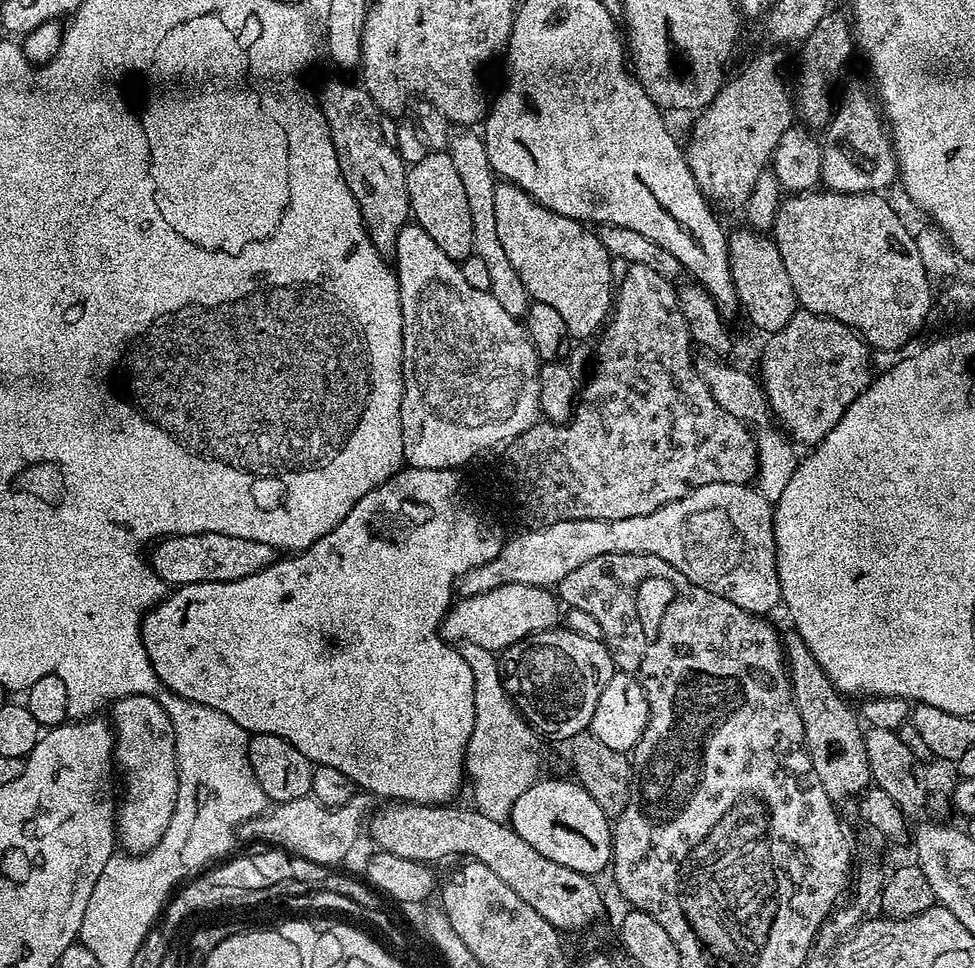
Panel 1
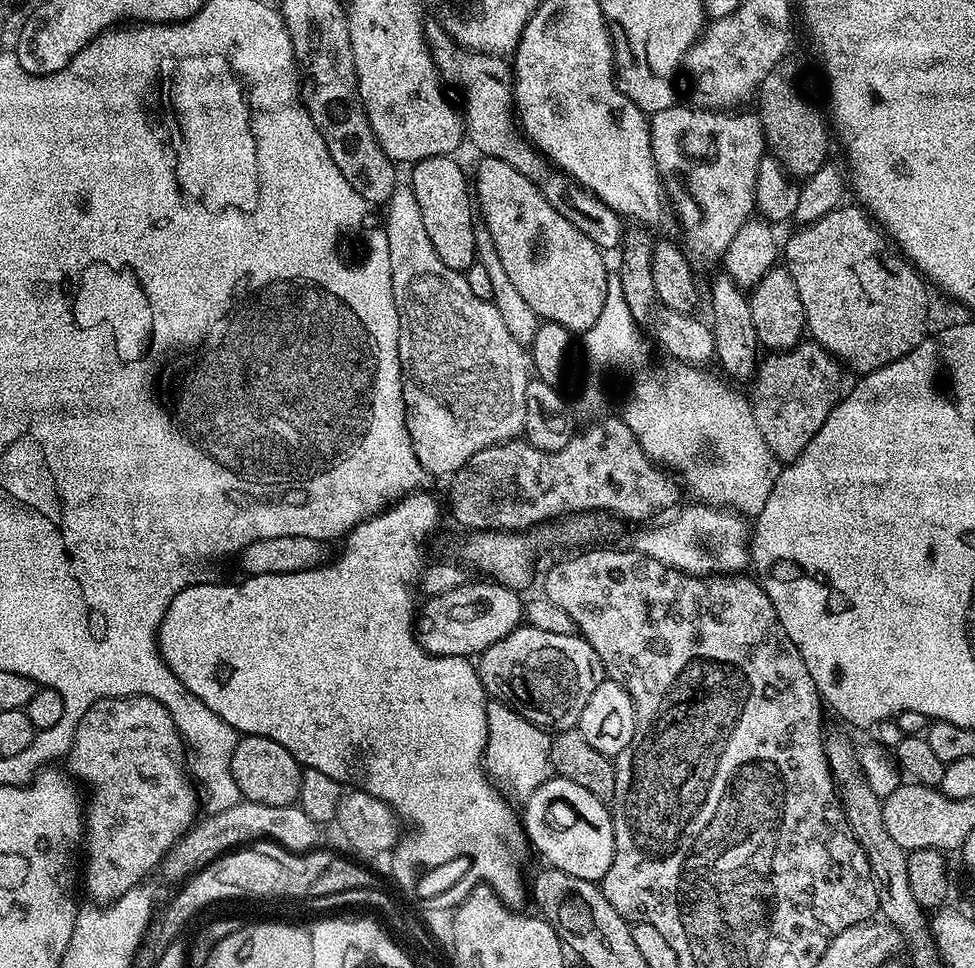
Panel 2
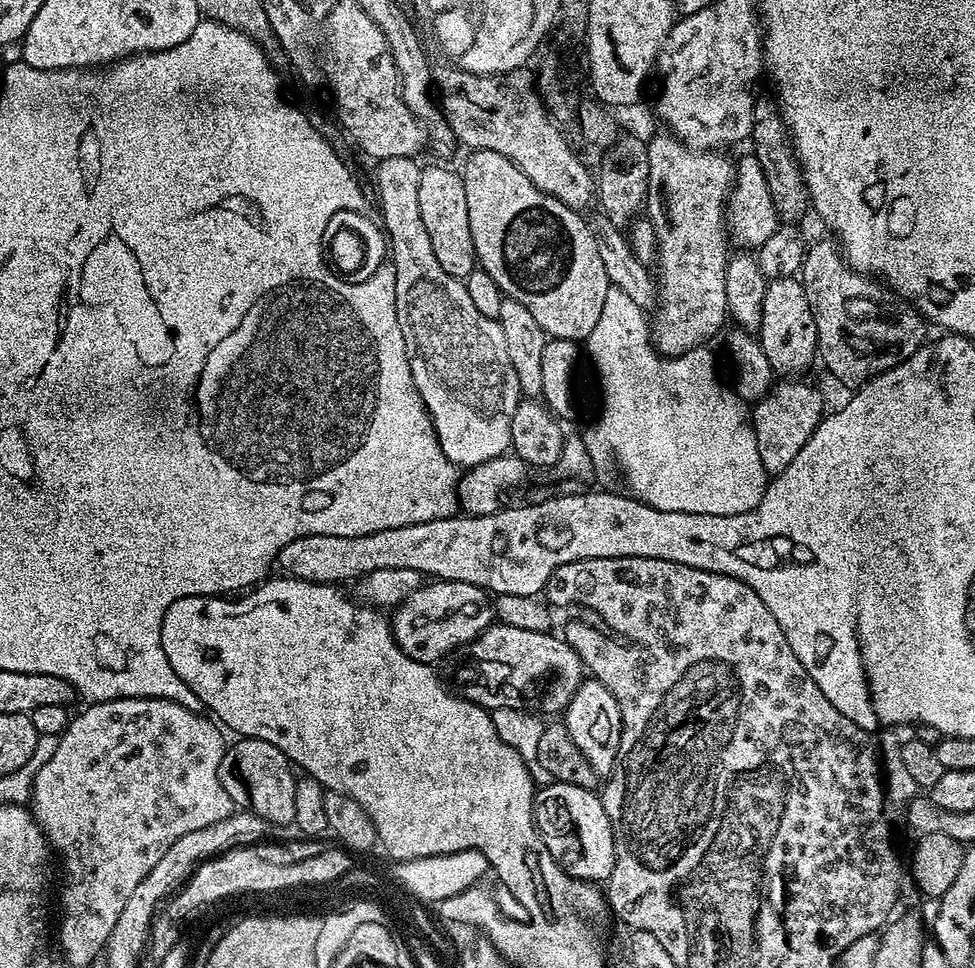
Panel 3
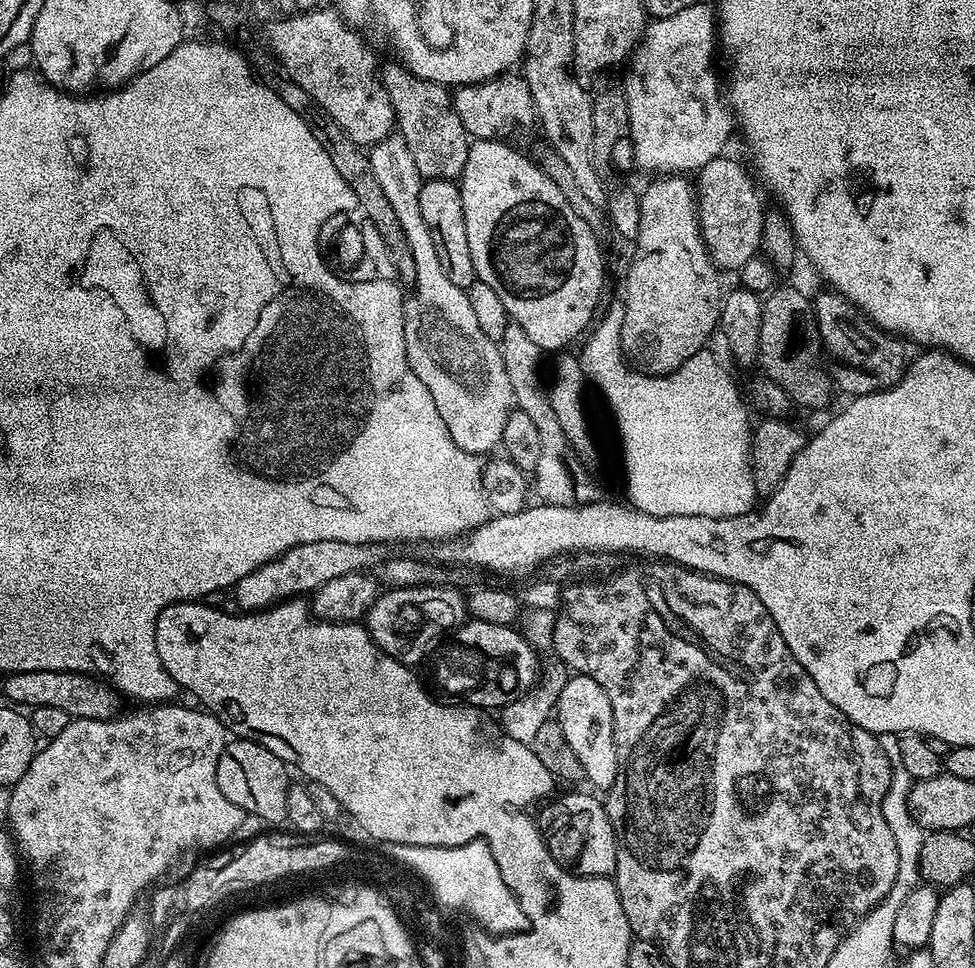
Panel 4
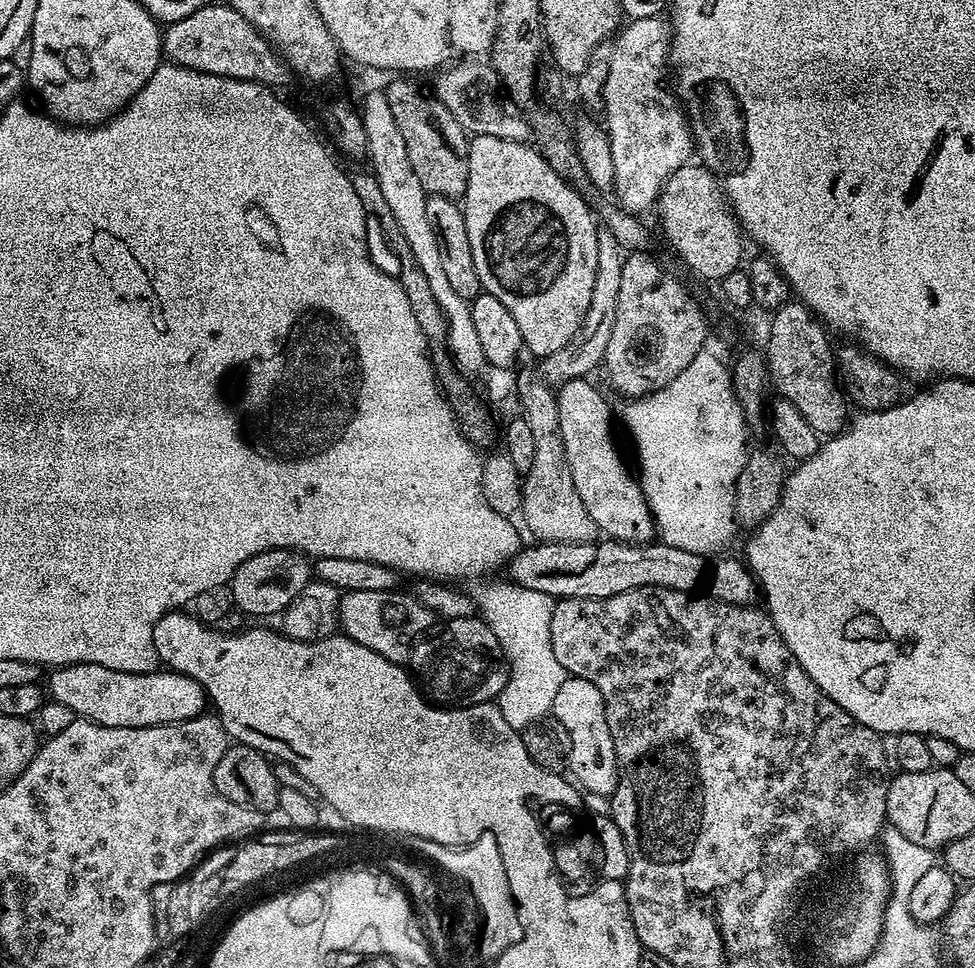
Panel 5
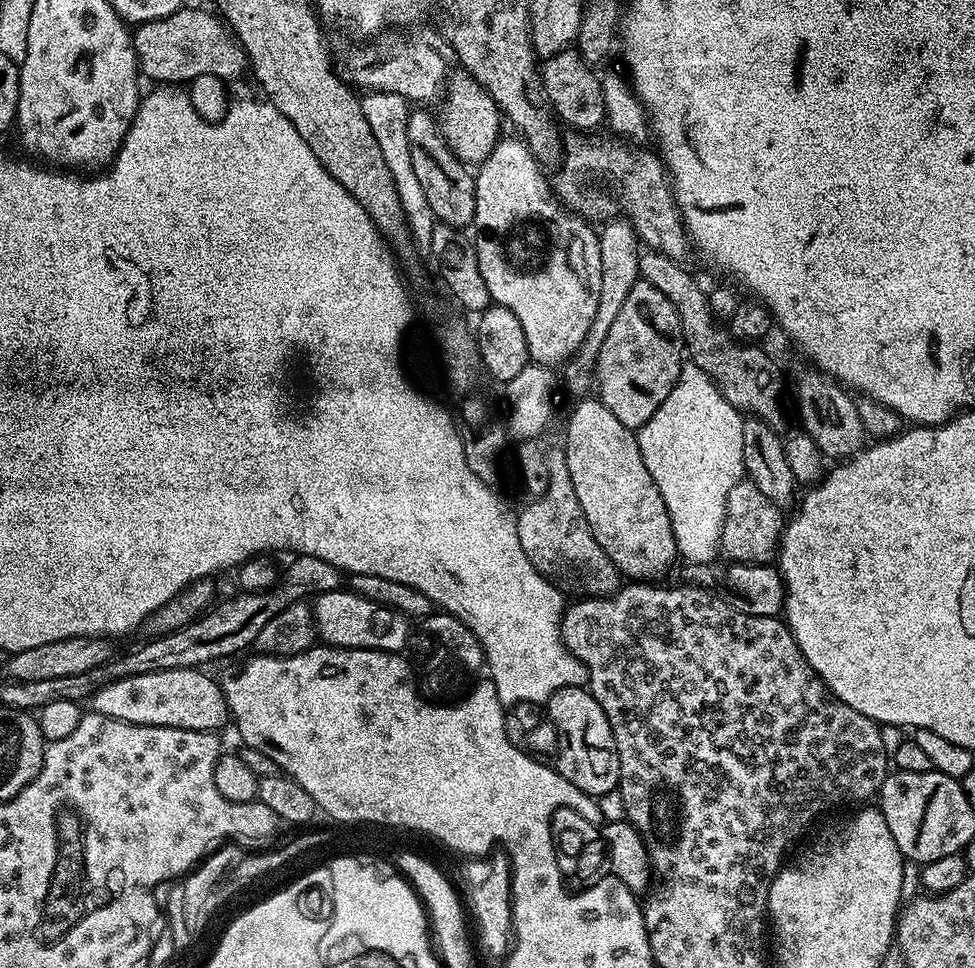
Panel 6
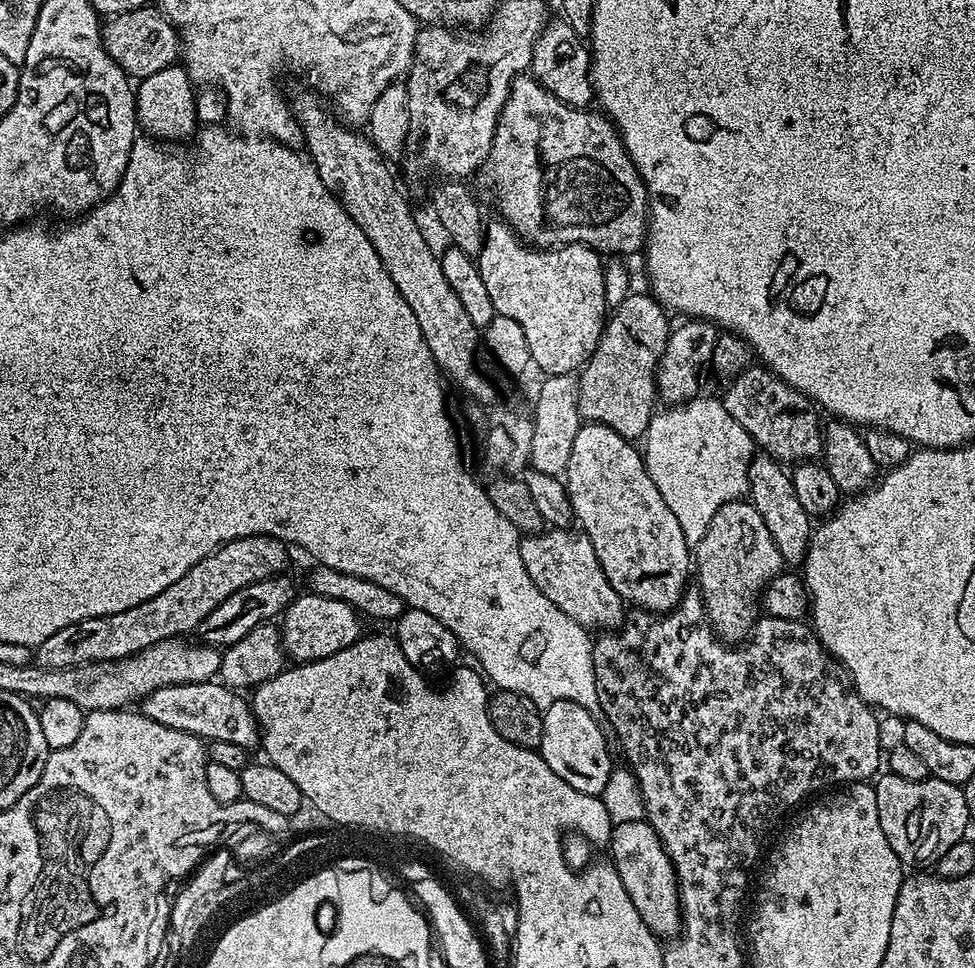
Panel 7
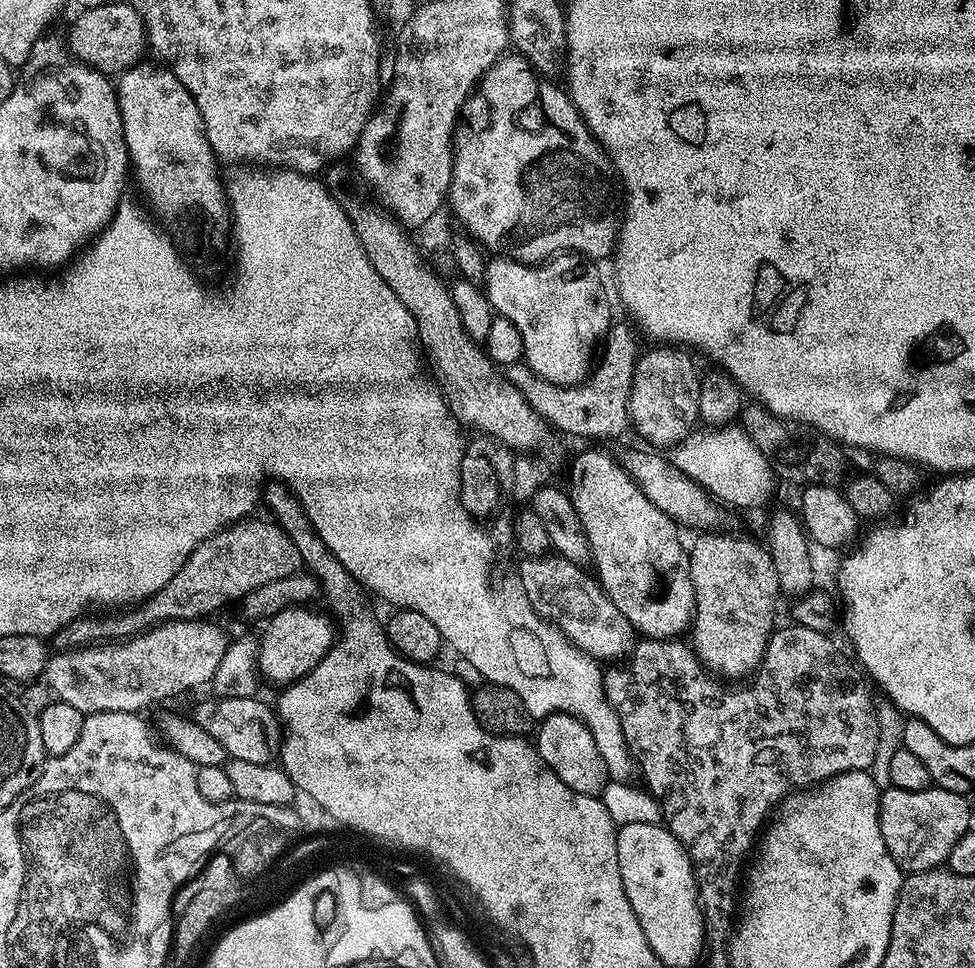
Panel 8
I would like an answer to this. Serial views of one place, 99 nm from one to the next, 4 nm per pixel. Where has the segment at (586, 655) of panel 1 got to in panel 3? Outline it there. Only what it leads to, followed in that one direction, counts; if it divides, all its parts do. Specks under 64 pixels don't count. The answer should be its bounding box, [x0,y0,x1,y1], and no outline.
[455,622,586,714]

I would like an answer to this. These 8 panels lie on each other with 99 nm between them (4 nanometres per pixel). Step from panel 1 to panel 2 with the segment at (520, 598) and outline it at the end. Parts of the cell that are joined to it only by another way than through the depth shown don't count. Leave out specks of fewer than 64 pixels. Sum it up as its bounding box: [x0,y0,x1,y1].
[414,582,526,658]

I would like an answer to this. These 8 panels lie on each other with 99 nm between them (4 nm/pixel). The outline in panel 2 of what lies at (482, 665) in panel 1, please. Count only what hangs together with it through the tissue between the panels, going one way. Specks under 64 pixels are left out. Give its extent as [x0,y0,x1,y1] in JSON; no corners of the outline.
[482,699,554,798]

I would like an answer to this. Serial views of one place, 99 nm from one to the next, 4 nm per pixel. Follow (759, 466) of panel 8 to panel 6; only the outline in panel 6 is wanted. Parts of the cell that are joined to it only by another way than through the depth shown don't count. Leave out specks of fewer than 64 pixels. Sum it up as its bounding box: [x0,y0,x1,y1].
[638,362,746,561]

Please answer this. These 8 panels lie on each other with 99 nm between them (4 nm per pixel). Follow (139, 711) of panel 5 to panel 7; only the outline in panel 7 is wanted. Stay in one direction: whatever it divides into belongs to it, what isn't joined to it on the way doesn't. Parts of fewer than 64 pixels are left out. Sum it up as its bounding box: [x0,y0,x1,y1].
[142,680,262,750]

